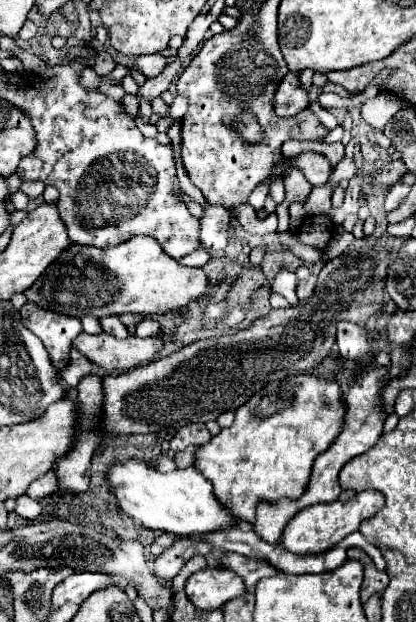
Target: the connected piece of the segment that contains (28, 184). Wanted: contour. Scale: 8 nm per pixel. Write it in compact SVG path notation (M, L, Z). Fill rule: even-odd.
M23 180L21 182L21 190L29 196L29 198L39 198L43 194L45 184L41 180Z

